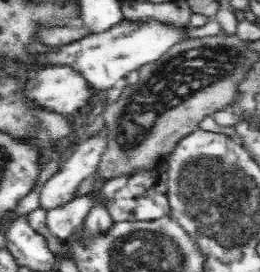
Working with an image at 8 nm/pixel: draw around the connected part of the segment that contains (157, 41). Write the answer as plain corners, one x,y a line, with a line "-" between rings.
138,19
122,21
111,25
108,29
92,32
88,37
56,48
53,53
47,53
48,63
66,62
78,68
84,77
97,91
112,87
116,81
126,77
128,73
139,70
142,66
158,61
165,53
168,53
175,45
188,40
190,33
196,26
186,22
174,24
174,22
162,22
158,19

